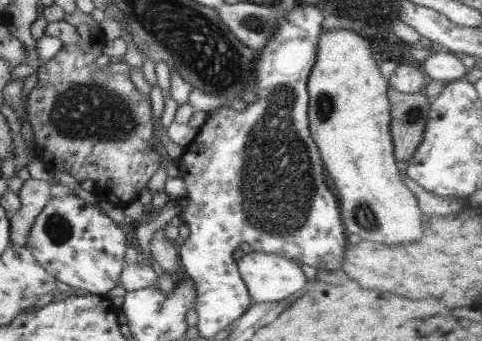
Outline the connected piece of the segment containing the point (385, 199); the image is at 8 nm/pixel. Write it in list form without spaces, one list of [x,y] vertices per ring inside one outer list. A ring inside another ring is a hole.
[[[339,28],[331,31],[322,30],[319,35],[319,41],[317,41],[317,58],[315,66],[312,67],[311,73],[308,77],[307,89],[309,94],[309,127],[311,131],[311,137],[317,144],[317,147],[321,153],[321,159],[327,171],[327,175],[331,177],[337,193],[335,193],[337,202],[339,203],[341,210],[341,217],[343,225],[347,231],[347,234],[355,233],[359,235],[362,240],[376,241],[379,243],[395,245],[409,243],[409,241],[417,241],[423,233],[423,213],[418,207],[418,199],[413,195],[413,192],[409,189],[408,185],[403,184],[401,180],[401,171],[397,167],[397,160],[393,151],[393,140],[391,137],[391,114],[390,103],[387,95],[389,88],[388,81],[381,75],[379,70],[379,64],[376,63],[372,57],[371,44],[363,39],[362,36],[355,34],[353,31],[347,31],[347,29]]]

